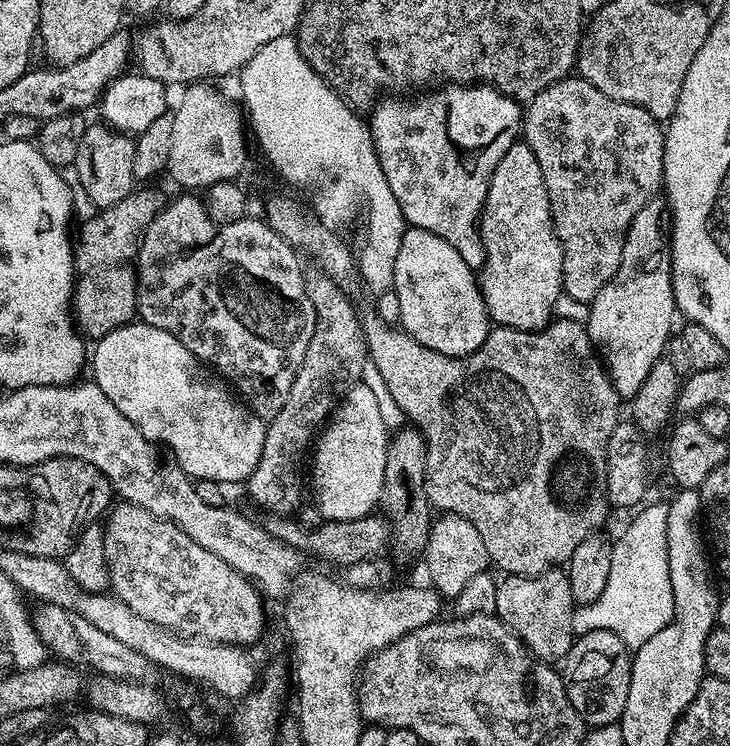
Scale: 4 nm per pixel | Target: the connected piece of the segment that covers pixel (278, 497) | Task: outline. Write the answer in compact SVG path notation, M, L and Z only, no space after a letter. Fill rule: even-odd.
M323 274L315 275L309 275L306 280L308 297L314 306L316 315L314 334L310 338L310 346L306 346L306 358L302 362L302 366L298 366L294 386L290 386L290 394L286 394L286 402L282 402L282 410L278 410L278 414L273 420L267 421L262 458L258 458L258 466L254 466L254 470L248 475L246 481L249 498L258 507L265 508L263 511L268 514L292 514L301 507L300 495L303 494L304 488L306 492L306 453L309 451L318 429L332 415L336 405L344 399L345 394L355 384L361 383L362 368L370 360L368 343L364 341L362 316L359 311L356 313L355 306L348 301L349 293L338 287L332 277Z

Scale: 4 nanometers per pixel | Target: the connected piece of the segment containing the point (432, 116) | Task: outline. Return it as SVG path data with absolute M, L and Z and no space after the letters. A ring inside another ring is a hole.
M440 86L429 92L432 92L429 96L413 104L381 99L370 112L372 145L378 154L382 174L386 174L386 182L390 182L394 198L398 198L405 221L413 228L438 234L442 242L450 242L450 246L458 250L466 266L479 270L483 268L485 258L479 223L488 183L498 162L502 162L502 154L506 154L521 135L522 108L517 101L491 86Z

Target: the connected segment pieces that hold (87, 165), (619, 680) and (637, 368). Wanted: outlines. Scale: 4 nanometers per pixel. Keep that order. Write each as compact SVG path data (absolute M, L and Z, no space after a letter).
M103 122L89 123L86 134L82 134L82 146L78 146L74 171L81 190L88 195L90 203L96 204L97 209L122 202L122 198L126 198L137 187L138 182L134 178L135 149L136 142L131 135L121 134Z
M590 631L577 637L562 661L567 697L592 728L619 723L626 706L631 673L629 649L612 631Z
M657 198L634 214L622 250L622 262L614 278L588 304L588 336L592 347L602 353L602 363L621 398L638 394L638 386L650 374L650 366L665 355L668 337L674 332L672 319L677 316L666 204Z

